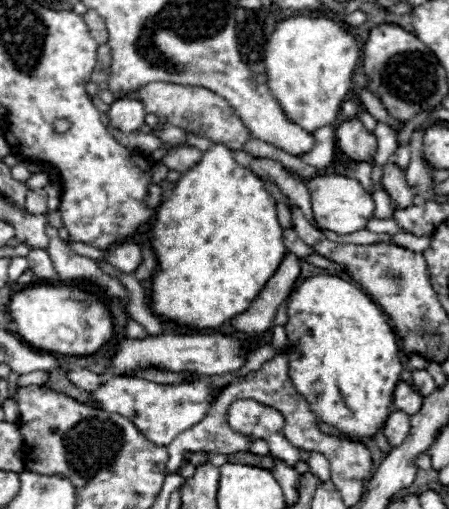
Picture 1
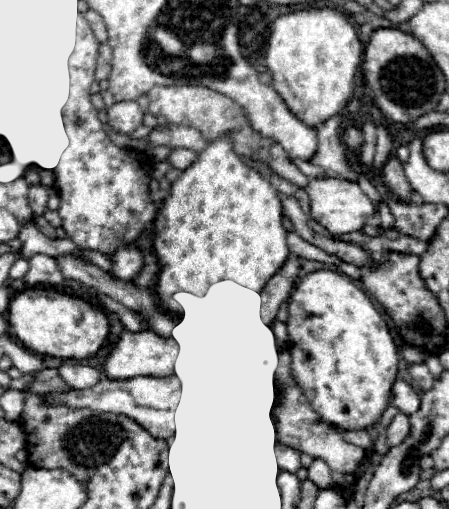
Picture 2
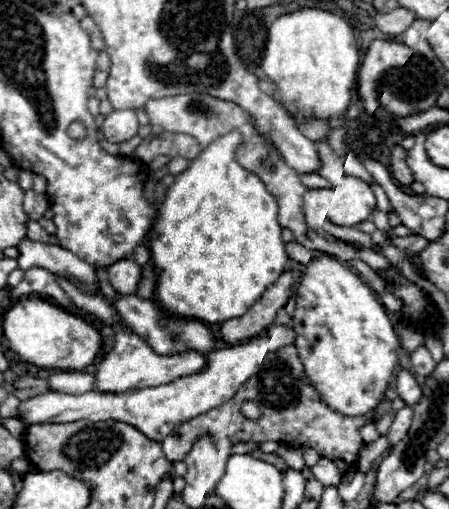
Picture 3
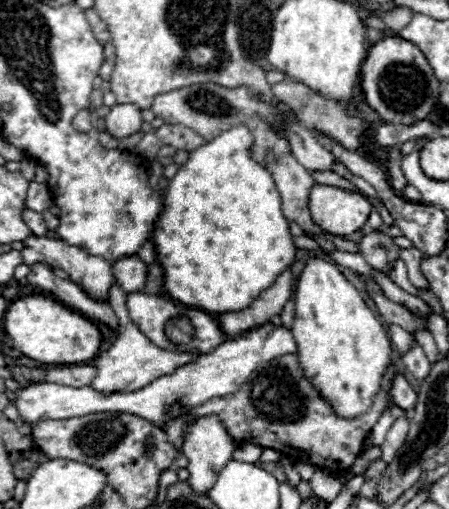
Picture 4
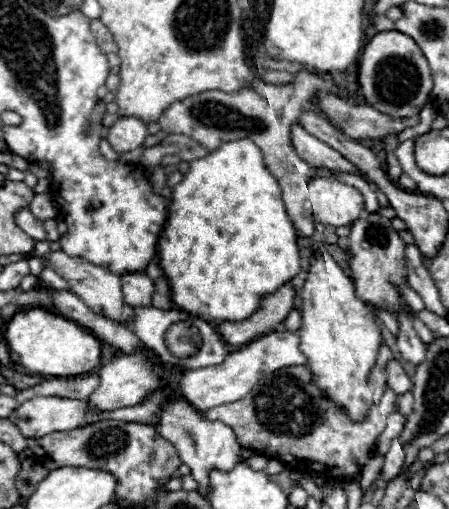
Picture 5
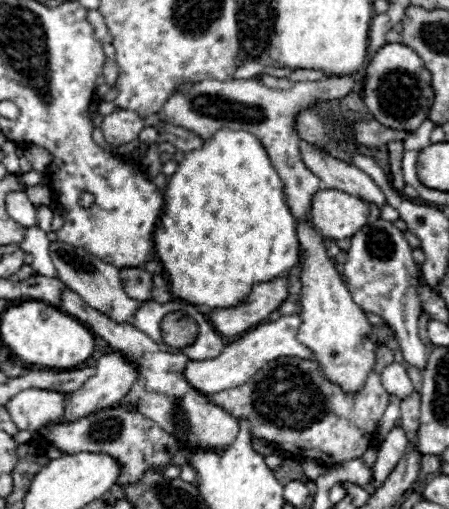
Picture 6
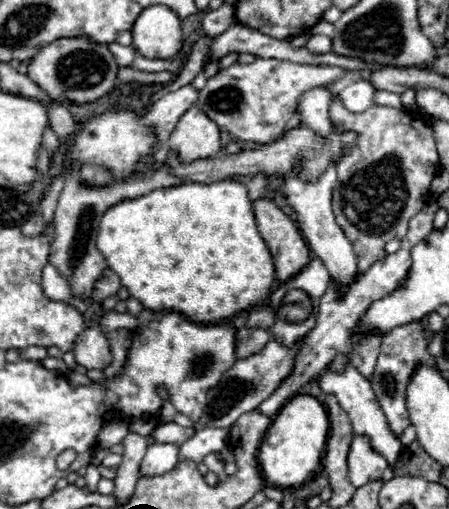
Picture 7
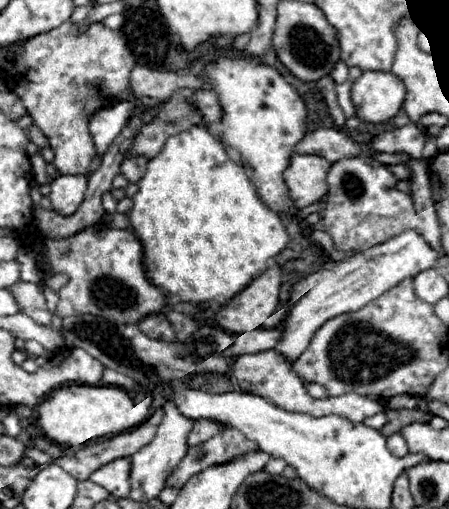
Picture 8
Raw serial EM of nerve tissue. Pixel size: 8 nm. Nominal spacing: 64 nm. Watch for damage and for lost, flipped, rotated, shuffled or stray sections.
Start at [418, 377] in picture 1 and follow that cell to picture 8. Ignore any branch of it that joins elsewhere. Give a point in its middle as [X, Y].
[366, 208]

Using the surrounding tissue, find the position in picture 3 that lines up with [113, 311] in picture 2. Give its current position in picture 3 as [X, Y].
[109, 319]

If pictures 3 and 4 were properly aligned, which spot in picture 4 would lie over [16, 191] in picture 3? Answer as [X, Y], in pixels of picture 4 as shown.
[20, 183]

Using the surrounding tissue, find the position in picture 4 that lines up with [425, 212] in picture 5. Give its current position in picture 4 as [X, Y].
[429, 222]

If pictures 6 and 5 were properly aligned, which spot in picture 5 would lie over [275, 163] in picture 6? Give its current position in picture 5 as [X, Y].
[279, 173]

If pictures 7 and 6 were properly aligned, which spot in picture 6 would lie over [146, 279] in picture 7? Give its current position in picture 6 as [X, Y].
[194, 178]

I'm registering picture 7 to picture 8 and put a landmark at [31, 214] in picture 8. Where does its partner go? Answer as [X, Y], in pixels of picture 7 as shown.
[95, 394]

